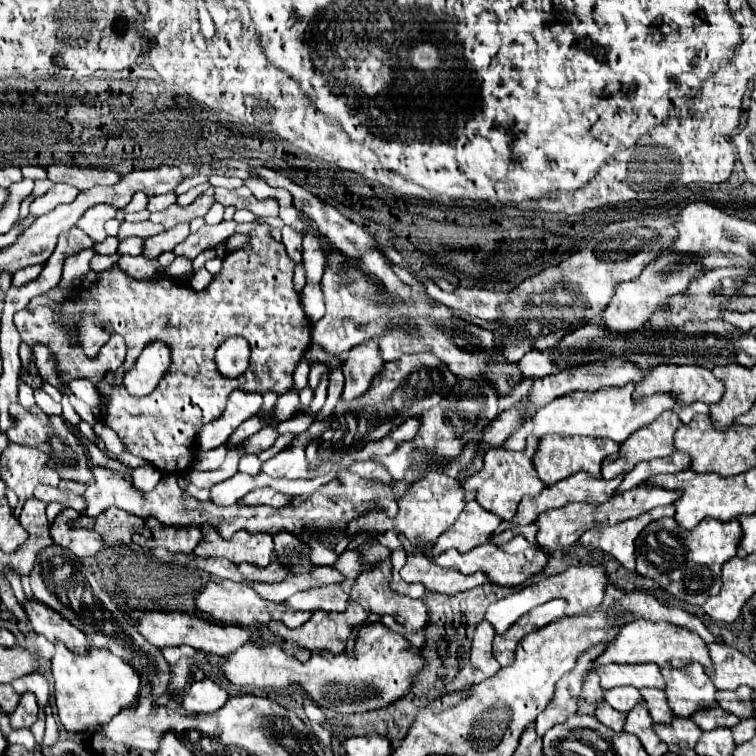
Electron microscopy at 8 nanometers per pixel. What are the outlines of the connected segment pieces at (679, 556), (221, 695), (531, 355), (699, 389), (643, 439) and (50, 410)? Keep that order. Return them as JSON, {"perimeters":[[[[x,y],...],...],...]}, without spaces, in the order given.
{"perimeters":[[[[662,518],[652,522],[636,538],[636,572],[656,580],[678,600],[702,606],[706,598],[718,594],[722,564],[736,556],[740,540],[742,526],[738,520],[716,522],[714,518],[706,518],[698,528],[684,530],[674,518]]],[[[204,678],[190,684],[182,698],[182,708],[190,714],[202,714],[202,712],[214,712],[228,700],[228,694],[224,688],[220,688],[214,680]]],[[[530,350],[518,364],[521,371],[521,380],[526,380],[526,378],[538,380],[538,378],[544,378],[544,376],[556,372],[556,366],[554,366],[550,354],[540,352],[540,350]]],[[[662,364],[646,374],[646,378],[636,386],[636,400],[654,392],[674,392],[678,394],[678,404],[686,406],[692,402],[716,404],[724,386],[714,374],[702,366],[676,366]]],[[[662,412],[654,422],[642,426],[630,438],[620,444],[618,458],[612,466],[604,466],[602,478],[616,478],[618,474],[626,474],[642,460],[664,458],[674,452],[674,430],[678,430],[680,418],[676,412]]],[[[36,390],[36,404],[46,412],[46,414],[62,414],[62,406],[58,402],[54,402],[44,390]]]]}

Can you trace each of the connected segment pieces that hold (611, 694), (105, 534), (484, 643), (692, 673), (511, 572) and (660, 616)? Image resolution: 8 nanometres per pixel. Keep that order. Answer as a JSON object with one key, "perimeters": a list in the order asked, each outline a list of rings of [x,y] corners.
{"perimeters":[[[[620,686],[618,690],[606,690],[604,700],[618,712],[630,712],[638,702],[642,702],[642,696],[634,686]]],[[[112,506],[112,508],[104,510],[102,514],[98,514],[96,518],[76,520],[76,522],[70,522],[70,526],[92,528],[106,540],[108,546],[114,546],[120,540],[122,542],[130,542],[130,538],[136,532],[136,528],[140,528],[145,536],[150,535],[150,532],[146,529],[145,520],[141,519],[139,523],[138,520],[140,520],[138,516],[132,516],[132,514]]],[[[490,622],[478,624],[474,638],[472,638],[470,660],[486,676],[494,676],[500,670],[498,660],[492,658],[492,626],[490,626]]],[[[694,663],[684,668],[664,666],[662,676],[666,678],[666,700],[670,700],[670,708],[676,716],[692,718],[696,710],[716,704],[716,688],[702,665]]],[[[514,536],[510,542],[502,544],[502,546],[496,546],[494,542],[488,542],[488,544],[482,544],[466,554],[460,554],[458,550],[446,550],[442,552],[440,556],[430,556],[438,566],[454,566],[458,568],[462,574],[474,574],[478,570],[482,570],[486,574],[488,580],[500,584],[500,586],[520,586],[522,582],[526,582],[526,578],[534,576],[534,574],[540,574],[542,568],[546,566],[548,562],[548,556],[532,542],[528,542],[524,536]]],[[[630,592],[630,594],[624,594],[620,600],[616,600],[612,606],[614,608],[622,608],[622,604],[632,604],[632,612],[636,614],[636,618],[646,618],[646,620],[652,620],[652,622],[672,622],[672,624],[678,624],[678,626],[684,626],[692,632],[696,632],[706,644],[714,644],[718,642],[710,630],[702,624],[702,620],[690,612],[684,612],[676,606],[666,606],[662,602],[658,602],[654,596],[646,594],[646,592]]]]}

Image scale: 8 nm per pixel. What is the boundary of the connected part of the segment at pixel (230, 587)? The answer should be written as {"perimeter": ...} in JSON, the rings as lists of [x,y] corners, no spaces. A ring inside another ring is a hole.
{"perimeter":[[[210,580],[198,594],[198,608],[220,624],[252,626],[262,614],[262,598],[252,588],[232,580]]]}

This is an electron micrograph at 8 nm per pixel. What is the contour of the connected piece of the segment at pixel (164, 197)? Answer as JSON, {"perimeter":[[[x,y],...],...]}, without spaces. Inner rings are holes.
{"perimeter":[[[168,192],[168,194],[160,194],[160,196],[152,196],[150,200],[148,200],[148,206],[146,206],[146,210],[150,210],[150,212],[158,212],[158,210],[166,210],[170,204],[174,204],[176,202],[176,192]]]}

